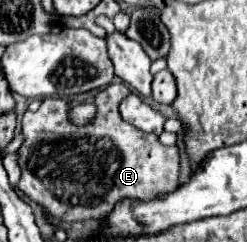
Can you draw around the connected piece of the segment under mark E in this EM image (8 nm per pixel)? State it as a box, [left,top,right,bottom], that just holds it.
[16,83,178,223]

